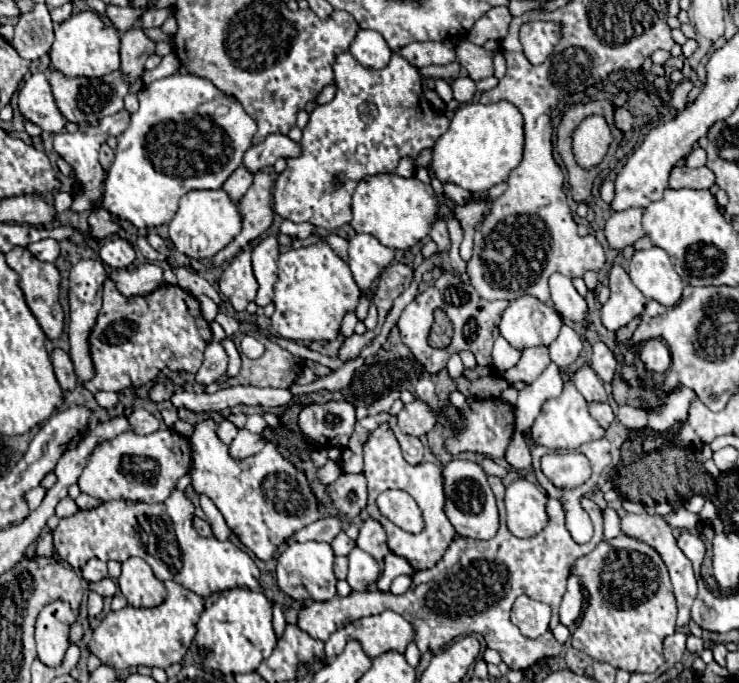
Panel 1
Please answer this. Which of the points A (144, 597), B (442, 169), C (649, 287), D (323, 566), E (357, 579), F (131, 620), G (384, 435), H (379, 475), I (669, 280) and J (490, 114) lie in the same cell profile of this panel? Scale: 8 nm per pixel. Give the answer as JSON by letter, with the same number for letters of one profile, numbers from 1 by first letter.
{"A":1,"B":2,"C":3,"D":4,"E":5,"F":6,"G":7,"H":7,"I":3,"J":2}

